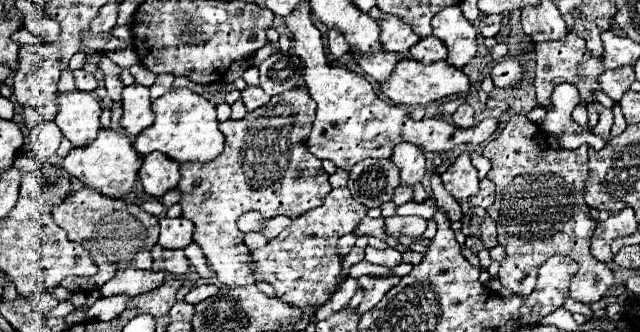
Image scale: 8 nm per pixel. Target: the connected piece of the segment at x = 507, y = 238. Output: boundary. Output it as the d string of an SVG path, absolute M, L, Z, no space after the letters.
M513 114L499 134L487 142L483 156L491 162L487 178L497 186L495 202L487 212L495 220L499 244L507 252L499 268L503 288L527 298L535 288L539 266L553 254L567 254L583 264L579 274L571 280L569 296L587 306L607 296L607 290L615 284L615 272L607 264L597 262L589 252L591 234L597 222L591 220L589 206L583 200L583 188L589 176L587 146L575 152L553 150L541 128L537 140L537 126L529 122L525 114Z

